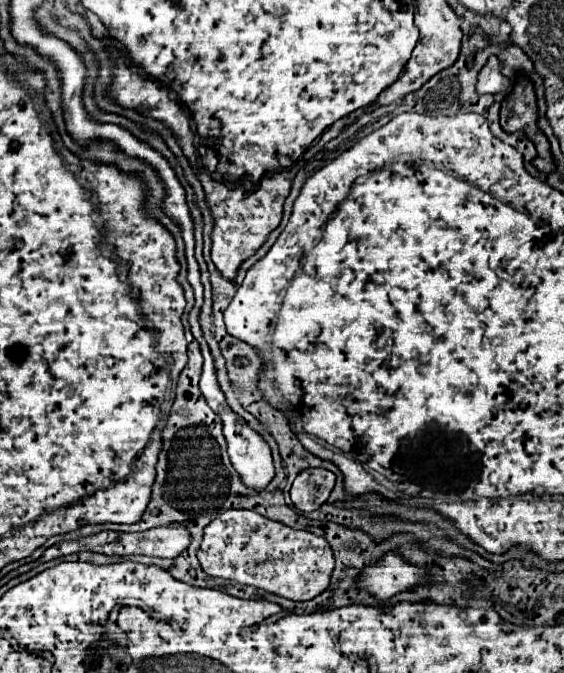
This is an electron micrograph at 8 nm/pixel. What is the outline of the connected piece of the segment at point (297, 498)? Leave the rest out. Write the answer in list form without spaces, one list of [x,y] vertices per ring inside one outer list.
[[[314,468],[314,470],[304,470],[298,474],[290,488],[290,498],[292,504],[302,510],[302,512],[312,512],[318,510],[330,496],[334,488],[336,476],[328,470]]]

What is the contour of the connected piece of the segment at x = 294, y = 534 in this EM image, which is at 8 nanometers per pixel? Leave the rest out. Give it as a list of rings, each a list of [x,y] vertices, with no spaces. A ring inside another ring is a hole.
[[[226,510],[220,518],[212,520],[204,528],[198,560],[208,576],[250,584],[296,602],[322,594],[334,570],[332,548],[322,536],[270,522],[252,510]]]

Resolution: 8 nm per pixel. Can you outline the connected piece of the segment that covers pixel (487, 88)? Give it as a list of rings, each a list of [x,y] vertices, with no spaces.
[[[490,56],[488,64],[482,68],[482,74],[478,76],[478,82],[476,82],[476,90],[480,94],[496,94],[508,86],[508,78],[502,76],[500,68],[502,66],[498,66],[498,58]]]

